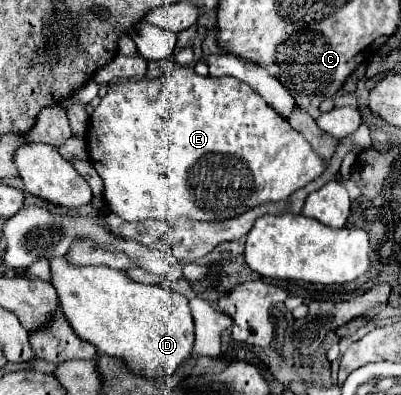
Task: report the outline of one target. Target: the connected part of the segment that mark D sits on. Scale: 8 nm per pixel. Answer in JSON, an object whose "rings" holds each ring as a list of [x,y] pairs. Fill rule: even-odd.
{"rings":[[[51,258],[51,272],[51,284],[57,290],[63,314],[67,316],[71,328],[77,332],[77,336],[95,344],[101,354],[123,358],[133,372],[141,372],[147,378],[171,377],[177,366],[189,356],[193,346],[193,316],[185,296],[157,284],[147,286],[133,282],[125,276],[125,272],[111,270],[107,266],[71,266],[67,258]]]}

